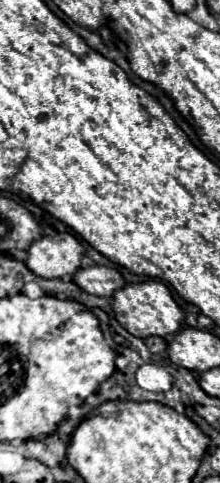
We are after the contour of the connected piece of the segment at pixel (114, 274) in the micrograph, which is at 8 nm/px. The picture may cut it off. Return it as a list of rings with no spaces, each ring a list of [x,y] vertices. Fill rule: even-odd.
[[[105,266],[81,268],[81,272],[77,272],[77,276],[73,276],[73,280],[87,294],[95,294],[95,296],[103,296],[103,298],[111,298],[117,290],[121,290],[125,286],[125,280],[119,274],[119,270],[105,268]]]

